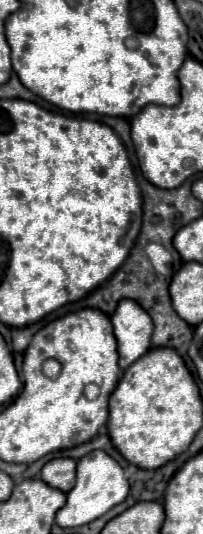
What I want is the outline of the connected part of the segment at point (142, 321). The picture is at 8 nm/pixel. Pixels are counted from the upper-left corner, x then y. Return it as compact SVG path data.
M120 300L110 320L118 340L120 368L128 368L150 350L150 336L154 330L152 318L136 300Z

